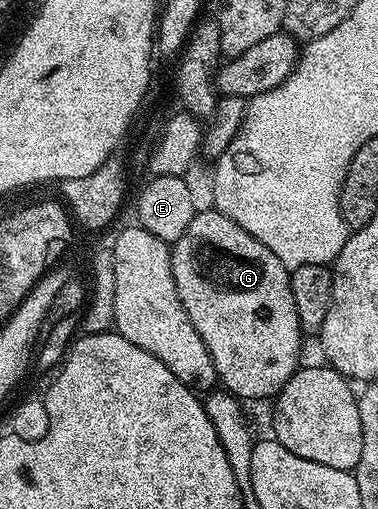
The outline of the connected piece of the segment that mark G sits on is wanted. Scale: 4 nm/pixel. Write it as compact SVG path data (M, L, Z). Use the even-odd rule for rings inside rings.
M213 209L197 212L194 220L188 225L188 229L184 229L182 236L172 244L172 273L176 281L178 296L184 305L184 313L188 313L188 321L192 321L192 325L196 325L196 333L200 333L200 337L212 357L214 368L218 374L218 383L231 395L237 395L243 401L249 401L249 399L270 401L278 396L300 366L298 354L302 351L302 339L304 340L300 317L296 317L296 301L292 301L290 271L282 264L280 257L276 257L276 253L272 253L272 249L268 249L260 241L256 241L256 237L252 237L252 233L240 229L240 225L236 225L236 221L232 221L223 211Z

